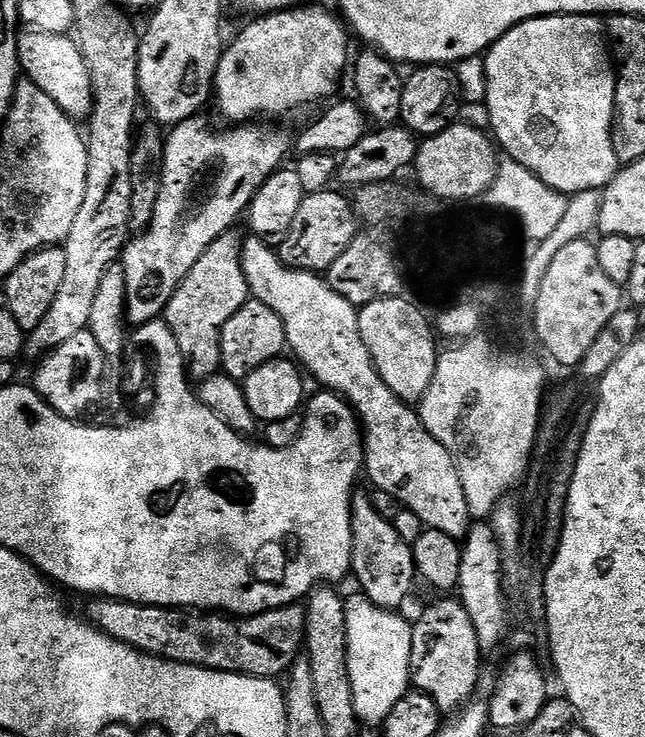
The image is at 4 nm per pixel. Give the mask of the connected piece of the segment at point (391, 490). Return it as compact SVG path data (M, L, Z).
M249 235L247 239L240 249L240 265L246 274L251 299L270 306L270 310L274 310L274 314L282 318L282 326L288 339L287 347L293 352L291 355L298 361L299 367L309 377L312 375L320 383L321 389L335 392L356 411L364 433L362 468L366 476L372 479L371 487L375 490L386 490L386 494L394 494L401 509L413 511L421 519L424 528L442 530L442 534L450 534L450 538L463 541L468 535L470 517L466 490L462 490L462 478L458 478L458 466L454 466L454 458L450 458L446 446L442 446L442 442L438 442L438 438L434 438L430 430L426 430L419 411L398 398L398 394L394 394L394 390L390 390L390 386L382 382L374 366L374 358L370 350L366 350L366 342L362 342L357 305L346 302L346 298L333 290L323 275L286 266L280 261L279 251L275 247L253 235Z

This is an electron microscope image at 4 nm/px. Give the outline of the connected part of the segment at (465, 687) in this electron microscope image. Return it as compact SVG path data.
M436 598L412 624L413 648L410 650L410 684L440 707L441 713L456 714L473 699L480 684L480 639L470 614L456 598Z

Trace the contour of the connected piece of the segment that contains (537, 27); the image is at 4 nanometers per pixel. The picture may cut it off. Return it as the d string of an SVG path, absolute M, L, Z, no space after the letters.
M599 15L535 16L532 20L516 24L498 43L488 49L484 65L488 79L486 109L488 108L488 116L492 119L493 129L491 128L491 131L494 133L495 143L501 149L504 147L503 151L506 155L514 158L522 166L526 166L526 170L530 170L530 174L542 178L542 182L546 182L546 186L564 193L569 198L580 191L603 190L616 177L616 173L622 167L622 161L616 157L614 142L612 141L612 120L616 117L616 70L613 57L610 55L609 45L606 43L606 24Z

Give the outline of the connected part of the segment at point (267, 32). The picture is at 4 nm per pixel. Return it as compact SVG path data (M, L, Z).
M305 3L298 8L284 8L280 12L270 12L267 14L257 15L256 20L252 20L233 40L225 47L224 53L220 56L218 62L218 70L216 71L216 79L214 81L214 105L220 111L220 116L224 120L229 120L229 125L240 126L245 122L256 122L261 118L259 116L288 116L291 112L296 112L299 108L308 108L311 104L320 104L323 100L331 101L336 91L340 88L340 79L345 79L346 69L350 64L350 56L348 60L348 36L350 40L350 32L346 27L343 19L331 7L319 8L316 4Z

